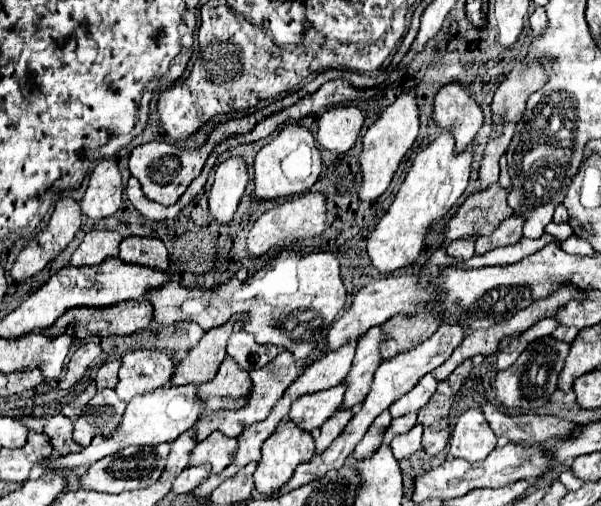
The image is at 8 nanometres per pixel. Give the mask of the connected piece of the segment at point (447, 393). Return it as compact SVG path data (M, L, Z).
M470 360L460 364L448 380L438 384L438 390L434 392L430 402L426 406L422 406L418 412L418 422L424 426L422 448L430 456L440 454L450 440L450 426L448 426L450 406L452 406L454 396L458 394L460 386L462 386L464 378L470 374L470 370L472 370Z

